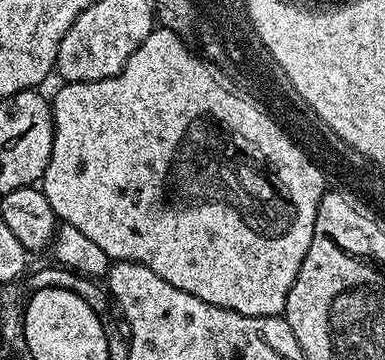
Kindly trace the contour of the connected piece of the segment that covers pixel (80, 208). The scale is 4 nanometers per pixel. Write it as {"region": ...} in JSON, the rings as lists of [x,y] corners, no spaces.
{"region":[[[156,26],[146,42],[142,42],[142,46],[138,46],[138,50],[130,54],[126,66],[117,76],[98,82],[61,83],[56,97],[53,95],[50,100],[52,129],[56,133],[52,143],[52,157],[44,171],[42,190],[57,221],[74,226],[74,230],[82,230],[82,234],[102,246],[102,250],[106,250],[113,261],[129,260],[146,266],[154,270],[158,278],[170,282],[170,286],[178,286],[178,290],[186,290],[186,294],[194,294],[194,298],[202,298],[202,302],[210,302],[238,314],[279,316],[283,313],[286,298],[298,278],[302,258],[306,258],[306,250],[310,250],[310,238],[314,238],[314,218],[318,214],[318,202],[326,191],[326,172],[281,130],[279,124],[272,121],[264,108],[252,104],[247,95],[239,96],[238,93],[223,88],[216,81],[216,72],[195,54],[197,53],[170,29]]]}

